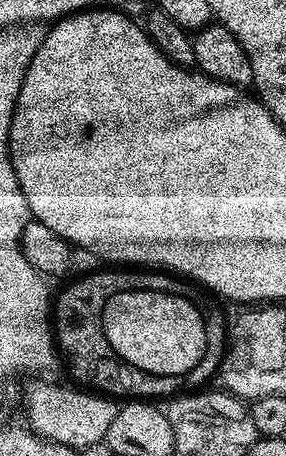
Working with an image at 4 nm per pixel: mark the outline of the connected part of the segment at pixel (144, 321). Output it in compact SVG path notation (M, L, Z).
M123 289L106 303L103 329L112 351L141 371L161 376L184 376L197 367L207 350L205 323L200 306L176 294L143 289Z

